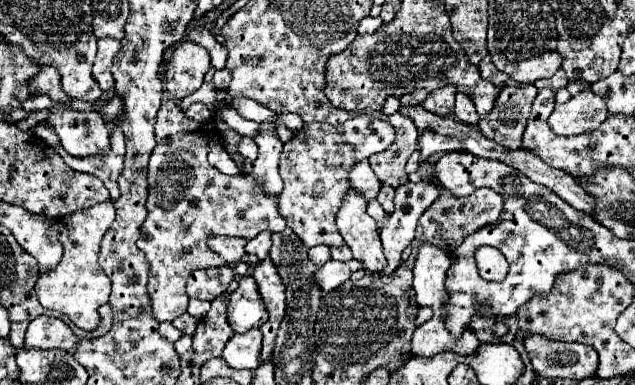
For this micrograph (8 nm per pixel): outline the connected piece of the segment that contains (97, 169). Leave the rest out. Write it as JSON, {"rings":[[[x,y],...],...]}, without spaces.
{"rings":[[[121,128],[111,130],[111,150],[99,154],[99,156],[87,156],[87,158],[75,158],[63,150],[59,154],[71,168],[79,172],[89,172],[97,176],[105,188],[111,192],[111,200],[119,198],[119,188],[117,188],[117,178],[123,170],[123,156],[125,156],[125,138]]]}

